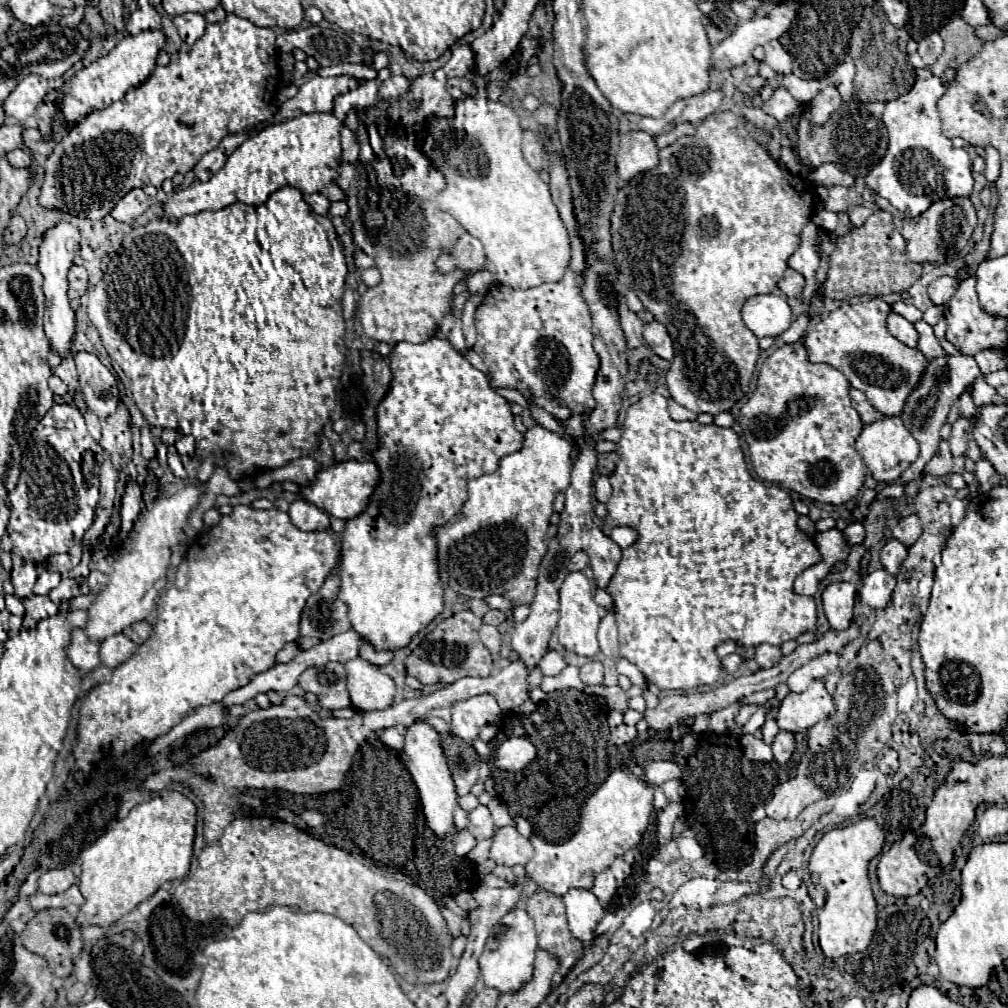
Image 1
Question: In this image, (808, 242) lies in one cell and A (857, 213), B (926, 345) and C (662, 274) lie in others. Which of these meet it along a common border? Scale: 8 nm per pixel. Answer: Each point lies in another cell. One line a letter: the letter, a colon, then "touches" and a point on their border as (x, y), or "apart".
A: apart
B: apart
C: touches (799, 242)

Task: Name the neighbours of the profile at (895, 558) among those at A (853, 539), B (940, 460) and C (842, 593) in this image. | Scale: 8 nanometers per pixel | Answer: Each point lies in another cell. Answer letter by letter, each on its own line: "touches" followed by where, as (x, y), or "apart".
A: apart
B: apart
C: apart

